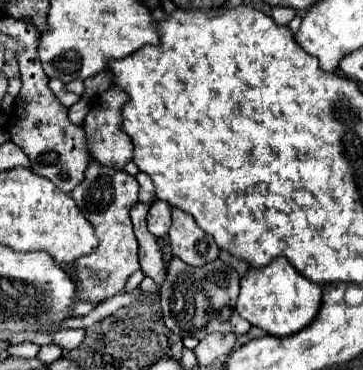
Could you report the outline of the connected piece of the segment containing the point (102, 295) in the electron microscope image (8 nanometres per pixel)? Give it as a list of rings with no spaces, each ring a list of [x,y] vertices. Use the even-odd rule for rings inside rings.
[[[91,161],[81,185],[71,193],[77,207],[83,211],[85,219],[93,223],[95,235],[99,239],[97,251],[85,255],[73,263],[75,271],[75,299],[89,303],[103,303],[105,299],[125,291],[129,277],[141,269],[137,257],[137,237],[133,235],[133,225],[129,219],[129,207],[137,203],[137,179],[121,169],[105,167],[97,161]]]

